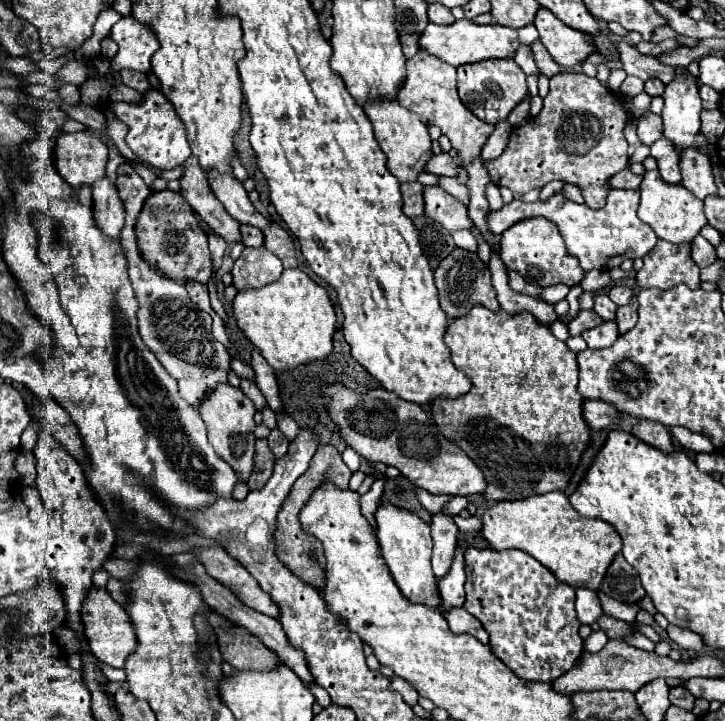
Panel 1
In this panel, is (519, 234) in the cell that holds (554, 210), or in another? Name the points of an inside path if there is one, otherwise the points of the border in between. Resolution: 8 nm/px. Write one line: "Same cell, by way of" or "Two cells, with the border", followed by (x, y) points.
Two cells, with the border (500, 235), (505, 230), (511, 228), (511, 226), (517, 224), (517, 222), (521, 222), (521, 220), (541, 217), (555, 223), (563, 238)

